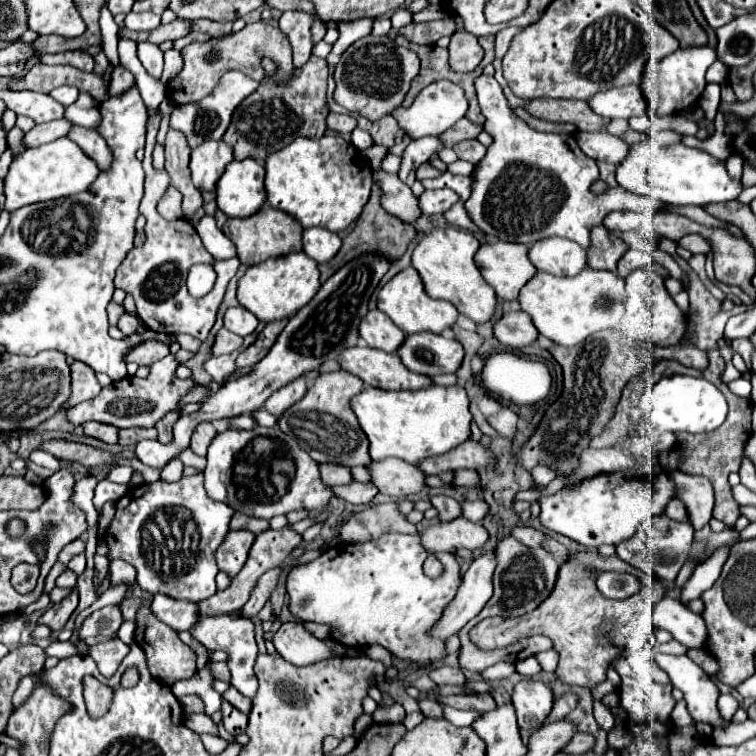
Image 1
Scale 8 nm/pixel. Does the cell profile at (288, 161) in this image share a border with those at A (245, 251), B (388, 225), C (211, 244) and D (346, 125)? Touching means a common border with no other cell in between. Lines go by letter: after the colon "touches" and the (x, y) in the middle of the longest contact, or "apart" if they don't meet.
A: touches (288, 213)
B: touches (366, 202)
C: apart
D: touches (334, 131)

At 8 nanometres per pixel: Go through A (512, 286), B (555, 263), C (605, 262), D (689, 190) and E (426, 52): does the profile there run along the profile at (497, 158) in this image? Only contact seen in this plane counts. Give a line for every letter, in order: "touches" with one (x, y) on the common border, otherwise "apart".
A: touches (509, 241)
B: touches (560, 237)
C: touches (590, 236)
D: touches (629, 190)
E: touches (477, 98)

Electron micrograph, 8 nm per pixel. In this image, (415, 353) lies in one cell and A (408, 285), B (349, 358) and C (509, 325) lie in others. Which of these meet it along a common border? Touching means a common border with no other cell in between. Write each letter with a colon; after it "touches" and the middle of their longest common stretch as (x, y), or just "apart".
A: touches (431, 332)
B: touches (409, 368)
C: apart

